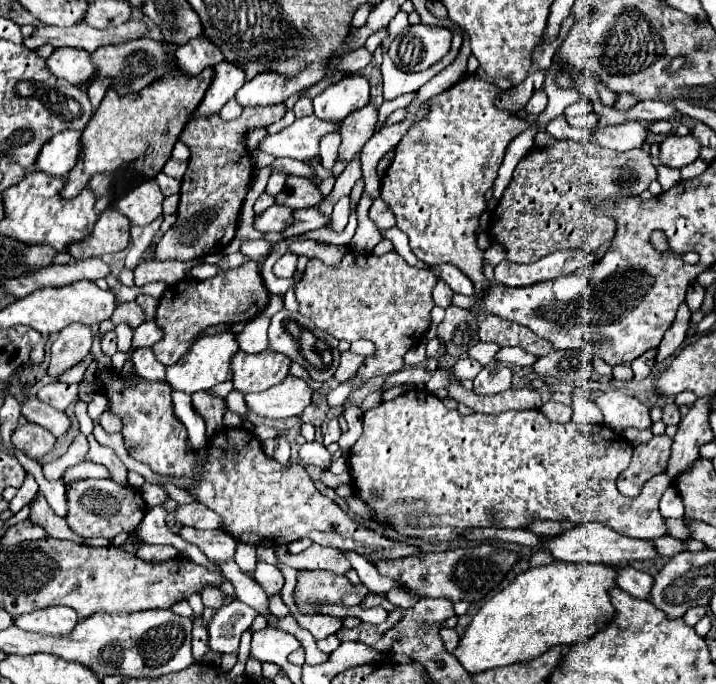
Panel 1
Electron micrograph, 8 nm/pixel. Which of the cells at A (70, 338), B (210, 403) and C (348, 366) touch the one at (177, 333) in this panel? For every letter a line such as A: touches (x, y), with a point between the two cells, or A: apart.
A: apart
B: apart
C: apart

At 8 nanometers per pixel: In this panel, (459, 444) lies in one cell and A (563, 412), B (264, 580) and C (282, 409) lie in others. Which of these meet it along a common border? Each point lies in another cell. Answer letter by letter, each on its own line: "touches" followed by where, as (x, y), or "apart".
A: touches (552, 421)
B: apart
C: apart

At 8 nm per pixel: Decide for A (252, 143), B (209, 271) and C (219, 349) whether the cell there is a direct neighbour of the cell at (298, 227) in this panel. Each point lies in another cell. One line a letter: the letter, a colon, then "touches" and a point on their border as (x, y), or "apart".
A: apart
B: apart
C: apart

